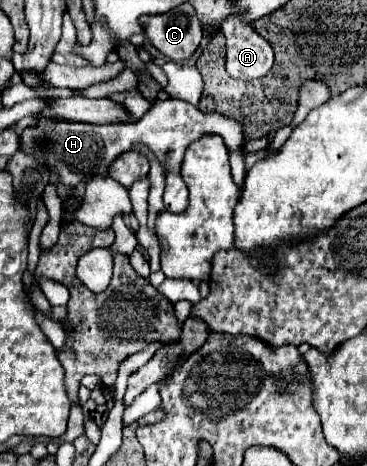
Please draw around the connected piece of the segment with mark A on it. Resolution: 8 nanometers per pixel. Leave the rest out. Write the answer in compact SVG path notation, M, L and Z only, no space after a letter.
M231 16L223 20L221 32L227 38L227 72L237 80L263 78L273 66L273 48L247 22Z

